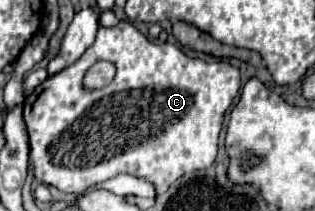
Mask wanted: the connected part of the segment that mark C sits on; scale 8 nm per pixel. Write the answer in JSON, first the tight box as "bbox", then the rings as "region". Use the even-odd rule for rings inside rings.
{"bbox":[23,22,241,194],"region":[[[119,22],[113,28],[99,28],[95,42],[85,50],[85,54],[71,66],[67,66],[65,70],[49,76],[45,82],[41,82],[33,94],[29,94],[25,98],[25,110],[23,110],[23,118],[27,124],[27,132],[29,132],[29,158],[33,162],[35,168],[35,178],[41,180],[47,186],[55,186],[61,192],[67,194],[83,194],[89,186],[95,186],[99,182],[105,182],[109,178],[115,178],[117,174],[133,174],[137,178],[145,178],[149,182],[155,184],[157,194],[163,194],[177,178],[181,178],[187,172],[193,170],[205,170],[215,162],[217,156],[217,142],[219,142],[219,132],[223,128],[223,114],[227,112],[227,108],[231,106],[233,98],[239,94],[241,88],[241,74],[235,66],[231,66],[229,62],[203,62],[199,58],[189,58],[185,56],[177,46],[173,44],[153,44],[147,40],[147,36],[143,36],[131,22]],[[97,60],[109,60],[117,66],[117,74],[113,78],[111,84],[107,84],[105,88],[99,90],[89,90],[83,88],[83,74],[89,70],[89,66],[93,66]]]}

